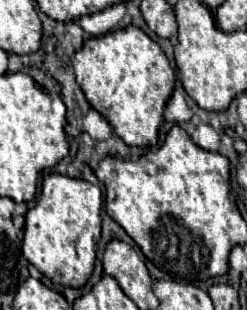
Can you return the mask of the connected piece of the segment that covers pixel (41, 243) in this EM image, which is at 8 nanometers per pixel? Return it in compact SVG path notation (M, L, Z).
M48 174L34 208L26 212L22 254L54 284L82 288L94 270L96 244L100 240L102 190L82 178Z

